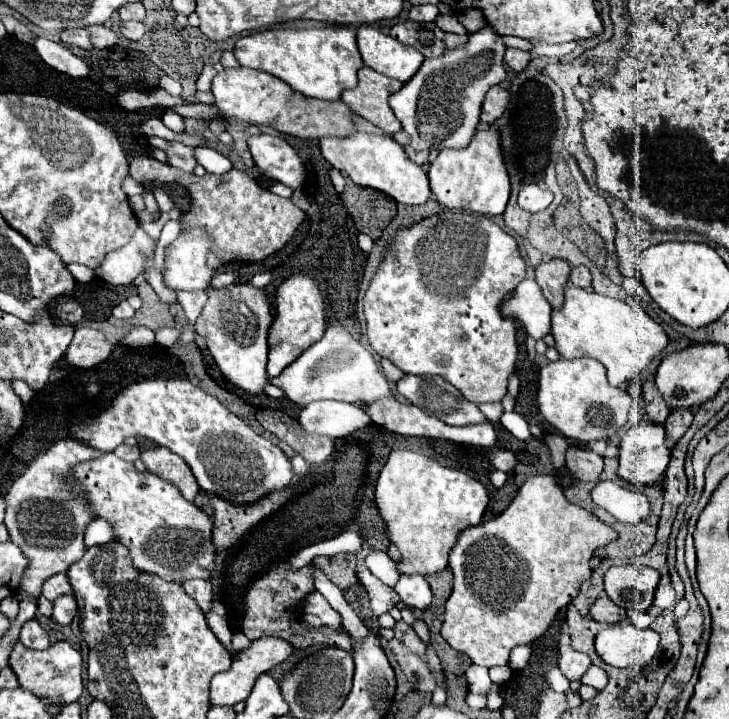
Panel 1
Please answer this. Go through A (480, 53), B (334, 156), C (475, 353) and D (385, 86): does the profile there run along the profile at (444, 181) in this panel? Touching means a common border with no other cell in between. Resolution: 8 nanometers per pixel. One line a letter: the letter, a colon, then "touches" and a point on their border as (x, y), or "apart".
A: touches (464, 146)
B: touches (429, 184)
C: touches (468, 211)
D: apart

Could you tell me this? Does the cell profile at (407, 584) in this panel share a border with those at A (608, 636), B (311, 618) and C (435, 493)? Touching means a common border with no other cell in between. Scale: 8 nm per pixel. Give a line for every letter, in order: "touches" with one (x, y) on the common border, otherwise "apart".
A: apart
B: apart
C: touches (413, 574)

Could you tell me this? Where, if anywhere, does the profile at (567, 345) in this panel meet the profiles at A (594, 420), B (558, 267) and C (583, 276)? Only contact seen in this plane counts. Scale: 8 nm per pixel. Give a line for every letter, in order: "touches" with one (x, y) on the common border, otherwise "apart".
A: touches (599, 362)
B: touches (563, 296)
C: touches (578, 286)

